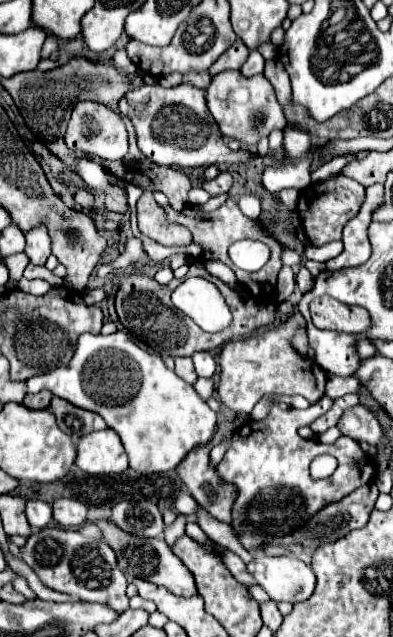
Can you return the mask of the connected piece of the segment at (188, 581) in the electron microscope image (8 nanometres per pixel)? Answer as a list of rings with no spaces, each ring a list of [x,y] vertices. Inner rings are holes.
[[[102,519],[98,521],[98,527],[102,529],[102,537],[104,541],[114,549],[116,557],[118,557],[118,565],[126,575],[134,575],[140,579],[146,579],[150,583],[156,583],[160,587],[166,587],[170,593],[174,595],[198,595],[196,591],[196,583],[194,577],[190,575],[190,571],[184,567],[184,563],[172,553],[172,549],[166,545],[164,539],[146,539],[146,537],[138,537],[138,535],[130,535],[124,533],[122,529],[118,529],[112,521]]]

